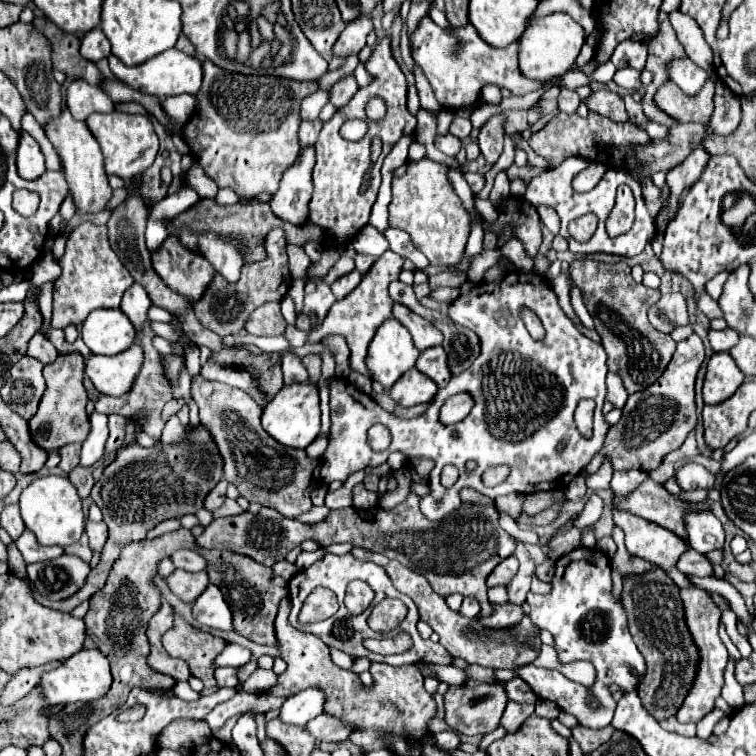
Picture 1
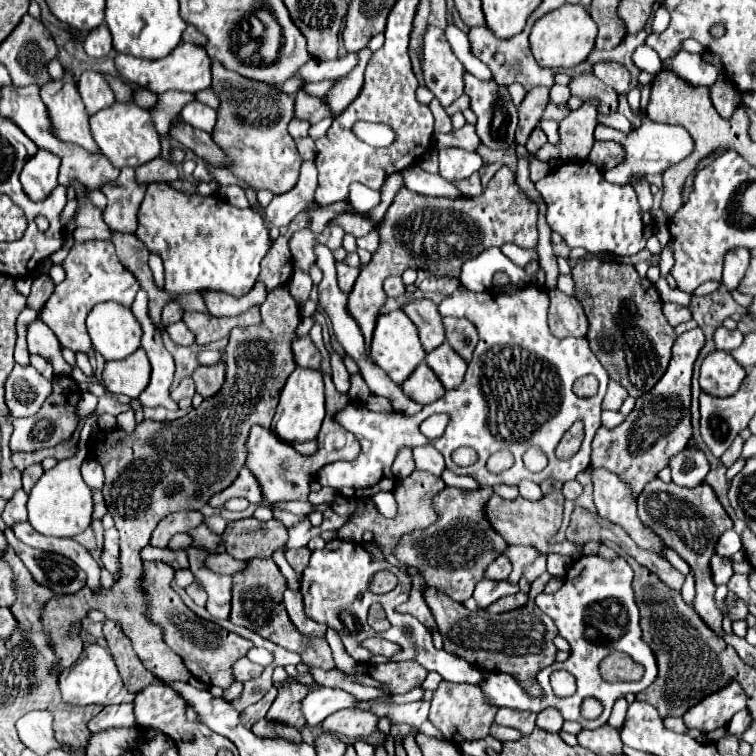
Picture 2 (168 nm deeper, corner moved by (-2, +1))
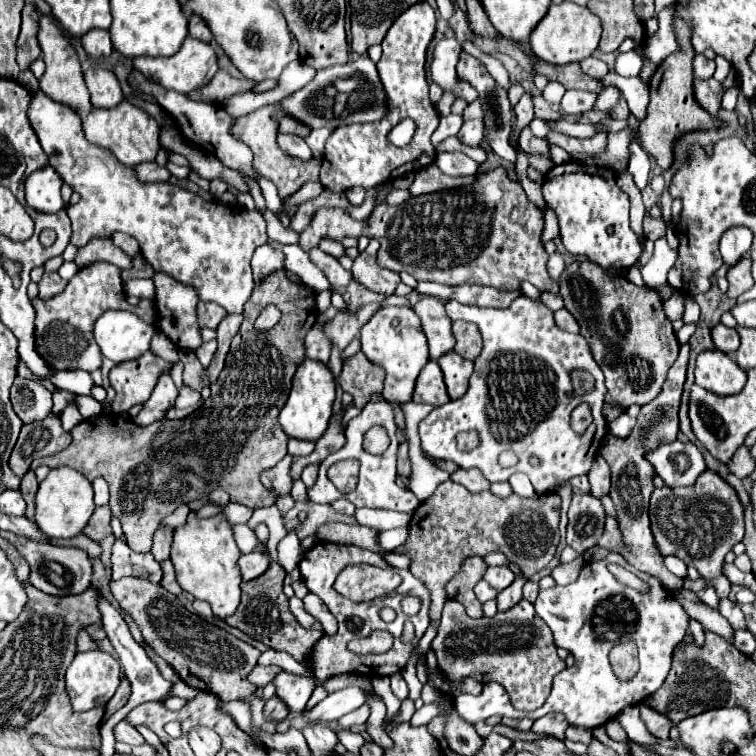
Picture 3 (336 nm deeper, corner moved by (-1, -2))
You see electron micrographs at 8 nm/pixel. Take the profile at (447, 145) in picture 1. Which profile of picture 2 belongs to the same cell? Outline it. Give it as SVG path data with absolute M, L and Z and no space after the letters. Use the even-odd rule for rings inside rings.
M464 125L458 131L450 133L436 133L432 135L432 147L434 149L444 149L444 147L460 147L466 151L476 151L480 145L480 137L476 135L474 125Z

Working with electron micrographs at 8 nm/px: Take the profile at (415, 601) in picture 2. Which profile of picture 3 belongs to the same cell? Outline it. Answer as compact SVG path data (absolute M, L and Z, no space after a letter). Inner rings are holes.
M445 480L439 484L431 500L423 502L411 519L411 536L399 546L395 552L403 552L411 556L411 574L419 578L431 592L431 624L439 624L443 604L447 602L445 586L451 576L455 576L467 556L485 556L493 550L505 552L505 556L521 570L521 576L507 588L497 594L499 610L513 608L523 596L523 584L545 568L555 556L559 544L559 508L561 498L555 492L541 494L535 498L521 498L511 494L507 498L499 498L495 494L479 492L471 494L461 484L453 480Z

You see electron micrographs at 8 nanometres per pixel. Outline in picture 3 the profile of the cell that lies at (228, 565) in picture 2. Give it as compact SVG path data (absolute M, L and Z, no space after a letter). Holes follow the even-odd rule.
M255 550L239 558L239 568L245 582L261 576L269 568L269 564L271 564L271 556L265 550Z

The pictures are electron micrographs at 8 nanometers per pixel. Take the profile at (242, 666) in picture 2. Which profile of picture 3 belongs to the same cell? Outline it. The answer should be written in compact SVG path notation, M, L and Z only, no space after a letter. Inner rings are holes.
M255 666L253 672L249 674L249 680L251 680L255 686L265 686L265 684L269 684L279 672L281 672L281 668L275 668L275 666Z

